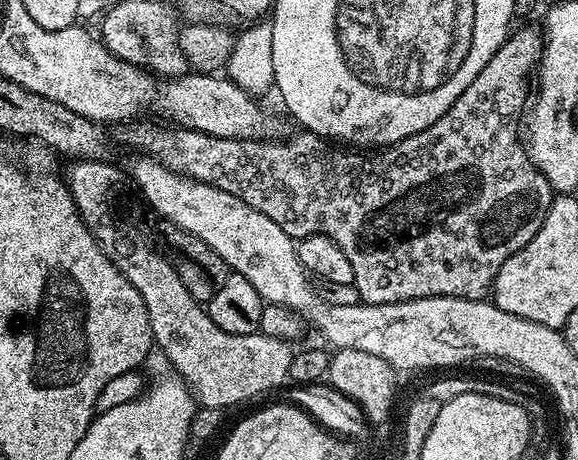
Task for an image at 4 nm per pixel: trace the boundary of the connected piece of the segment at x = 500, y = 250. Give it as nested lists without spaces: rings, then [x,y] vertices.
[[[523,26],[520,30],[519,27],[512,29],[511,33],[507,35],[505,44],[501,44],[501,48],[497,48],[497,52],[493,52],[493,60],[489,60],[489,64],[485,64],[485,68],[481,68],[477,80],[473,80],[473,84],[469,84],[469,88],[465,88],[465,92],[461,92],[461,96],[457,96],[457,100],[449,108],[449,112],[445,112],[445,116],[441,116],[441,120],[437,120],[429,128],[396,142],[393,146],[380,149],[378,152],[356,152],[351,148],[340,148],[328,139],[319,138],[310,132],[298,132],[299,134],[295,135],[292,133],[286,140],[250,142],[241,138],[218,138],[200,130],[184,130],[182,128],[158,130],[157,127],[143,122],[147,120],[139,120],[128,125],[126,127],[128,130],[124,132],[123,138],[129,145],[139,149],[136,151],[157,159],[165,168],[178,174],[184,174],[186,178],[192,178],[205,184],[213,184],[213,188],[221,188],[221,192],[229,192],[231,195],[237,196],[237,200],[245,200],[245,204],[249,204],[249,208],[257,208],[257,212],[265,212],[265,216],[269,216],[269,220],[273,220],[273,224],[279,225],[290,238],[298,240],[314,234],[329,236],[329,240],[333,240],[341,248],[341,252],[345,252],[349,264],[353,264],[355,287],[362,301],[369,304],[389,304],[390,302],[408,302],[410,298],[432,298],[433,296],[483,300],[492,293],[497,272],[501,272],[501,264],[505,264],[505,260],[509,260],[509,256],[521,252],[521,248],[525,248],[525,244],[529,244],[529,240],[533,240],[533,236],[537,236],[537,228],[541,228],[541,224],[551,207],[553,191],[549,180],[531,163],[531,157],[527,155],[527,147],[521,141],[521,119],[529,106],[529,91],[533,86],[533,75],[536,73],[543,55],[543,39],[544,35],[540,31],[538,34],[531,26]]]

